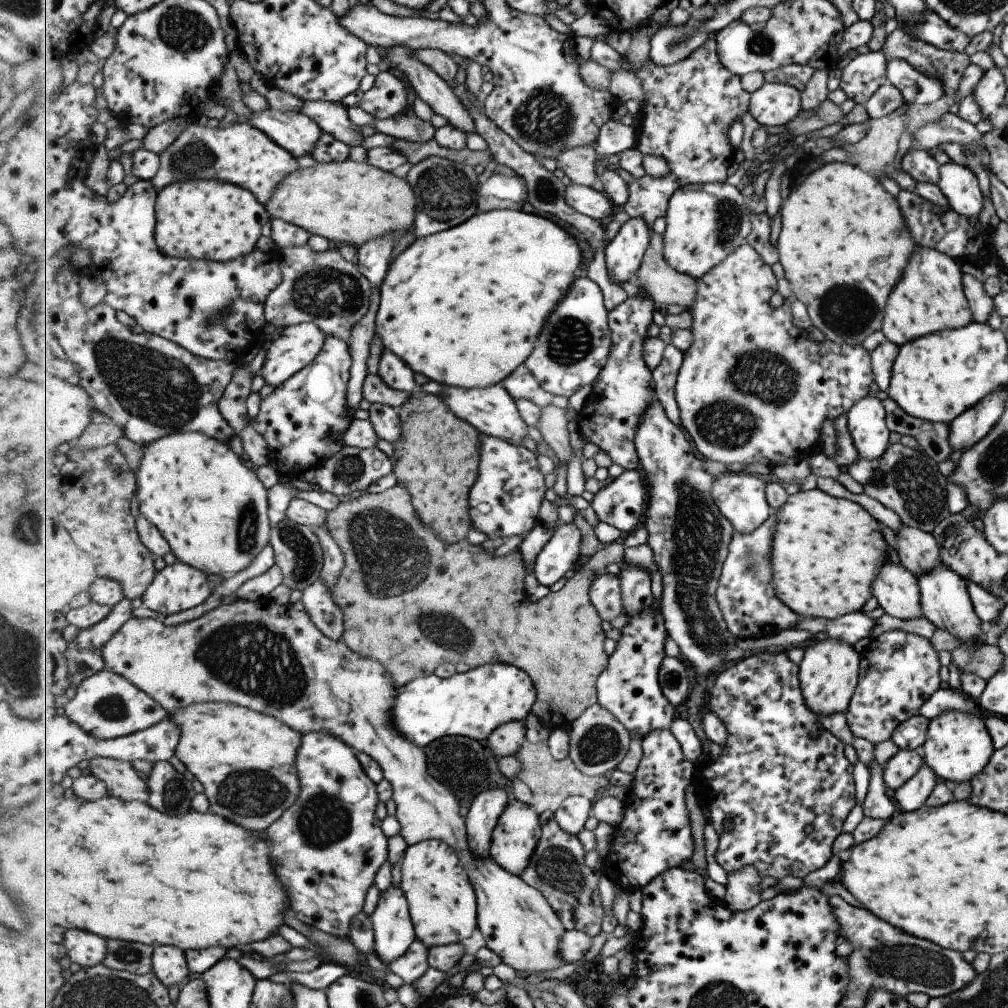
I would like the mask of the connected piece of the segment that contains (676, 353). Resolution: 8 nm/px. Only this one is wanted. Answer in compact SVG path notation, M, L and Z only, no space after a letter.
M670 344L665 352L665 359L655 370L655 385L658 398L665 406L671 419L684 428L681 406L677 399L677 382L683 370L686 353L676 345Z

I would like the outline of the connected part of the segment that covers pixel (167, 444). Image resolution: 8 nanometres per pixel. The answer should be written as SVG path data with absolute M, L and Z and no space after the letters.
M182 432L176 433L147 447L144 447L144 458L138 469L139 491L138 500L142 515L146 515L160 530L164 533L166 540L170 542L173 552L180 561L192 565L194 568L207 572L209 575L215 574L217 577L236 576L245 570L248 570L254 564L254 561L266 550L271 543L271 532L274 530L270 521L270 502L268 502L268 487L259 477L259 473L246 466L241 456L238 456L230 445L224 444L215 438L209 437L204 433Z

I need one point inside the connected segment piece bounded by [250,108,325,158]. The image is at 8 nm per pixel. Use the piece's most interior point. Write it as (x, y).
(296, 131)

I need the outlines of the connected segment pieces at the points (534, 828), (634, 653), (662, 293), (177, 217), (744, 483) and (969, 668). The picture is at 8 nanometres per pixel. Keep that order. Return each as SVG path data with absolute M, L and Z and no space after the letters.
M517 799L510 800L507 811L499 827L495 830L495 840L491 850L492 857L499 861L505 869L518 876L523 876L524 871L531 866L533 857L539 848L539 842L543 838L542 815L531 804Z
M654 604L635 615L628 614L629 621L622 630L611 663L599 680L599 699L602 706L613 712L632 732L642 740L654 729L670 729L676 716L676 706L666 696L661 683L663 662L668 658L666 642L671 634L662 607Z
M659 232L652 233L645 263L635 283L642 286L648 296L652 295L661 308L679 304L686 310L692 310L699 300L699 280L681 273L666 260L665 235Z
M195 180L172 184L159 193L159 247L176 258L231 261L256 250L264 227L273 216L250 189L223 180Z
M730 472L722 474L713 489L716 500L722 512L735 524L736 533L748 534L758 530L764 523L772 518L774 510L766 492L766 483L756 473Z
M990 640L972 649L960 646L950 653L953 664L958 666L961 674L977 674L984 680L990 680L1002 668L1005 657L999 646Z

